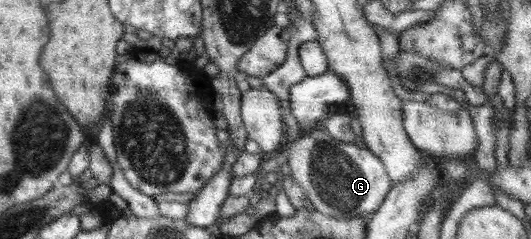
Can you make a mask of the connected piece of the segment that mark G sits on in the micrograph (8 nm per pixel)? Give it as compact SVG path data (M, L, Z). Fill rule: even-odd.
M320 124L302 133L291 146L284 144L289 153L291 177L305 191L315 209L333 219L363 217L365 220L381 207L391 181L377 155L369 148L361 148L355 142L347 143L329 135Z

